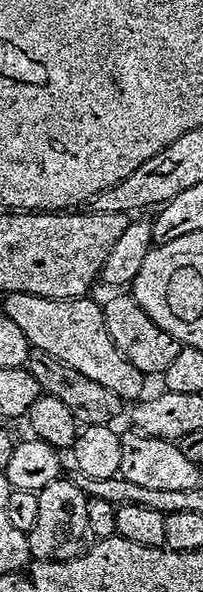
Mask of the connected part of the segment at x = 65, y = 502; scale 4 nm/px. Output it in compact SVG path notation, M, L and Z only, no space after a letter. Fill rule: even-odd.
M60 476L53 484L45 484L36 494L37 520L26 533L29 552L37 562L68 562L86 554L93 545L89 528L87 494L71 482L70 477Z

